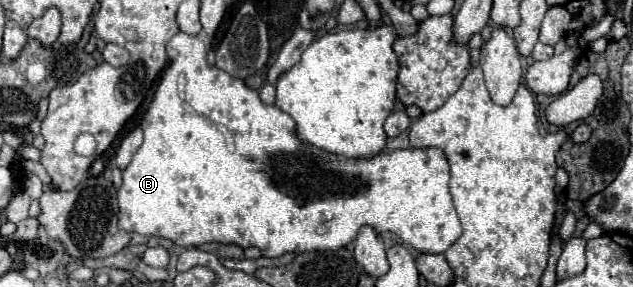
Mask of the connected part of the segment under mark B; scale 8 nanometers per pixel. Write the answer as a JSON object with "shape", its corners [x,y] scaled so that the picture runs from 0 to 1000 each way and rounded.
{"shape":[[[280,115],[267,150],[264,150],[264,192],[270,206],[267,233],[258,247],[251,303],[245,317],[242,359],[235,366],[223,449],[229,463],[226,505],[216,519],[210,540],[207,568],[194,596],[194,645],[185,672],[188,693],[188,791],[204,812],[220,812],[220,819],[245,819],[258,833],[270,833],[283,861],[314,861],[321,847],[368,847],[381,854],[384,868],[390,861],[409,861],[419,895],[444,895],[447,882],[482,882],[482,875],[513,875],[513,868],[539,868],[548,847],[561,833],[567,812],[567,791],[583,784],[592,805],[618,805],[627,812],[643,854],[649,854],[662,882],[703,882],[731,812],[725,756],[719,742],[712,679],[709,679],[709,568],[700,540],[697,519],[630,519],[621,533],[599,533],[586,554],[551,554],[539,540],[517,533],[510,519],[501,519],[488,498],[479,498],[466,470],[466,429],[460,401],[447,394],[438,366],[422,366],[409,345],[409,324],[403,310],[393,310],[381,275],[371,275],[359,261],[355,247],[346,247],[343,233],[327,226],[327,157],[318,143],[318,129],[295,122],[295,115]]]}

